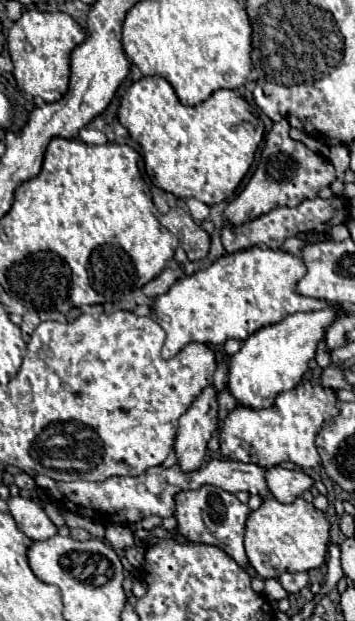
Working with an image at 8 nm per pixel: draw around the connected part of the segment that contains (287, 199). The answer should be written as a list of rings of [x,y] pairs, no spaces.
[[[281,119],[267,133],[267,141],[261,151],[261,159],[255,167],[255,173],[251,175],[245,189],[225,207],[223,217],[231,225],[243,225],[275,207],[297,207],[303,199],[315,199],[319,189],[329,187],[333,181],[333,165],[325,157],[307,149],[301,141],[293,141],[289,137],[287,119]]]

